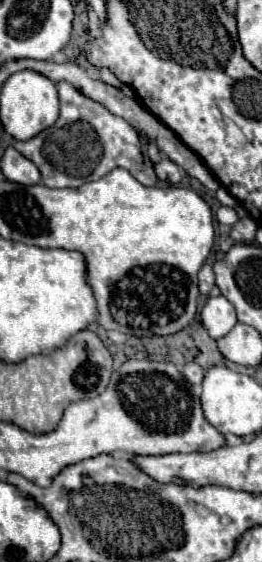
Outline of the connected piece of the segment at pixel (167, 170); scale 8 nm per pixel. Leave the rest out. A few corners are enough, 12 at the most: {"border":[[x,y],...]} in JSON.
{"border":[[162,157],[154,165],[160,181],[180,183],[182,173],[174,161]]}

